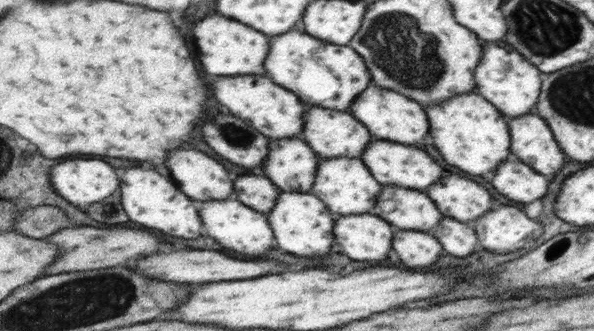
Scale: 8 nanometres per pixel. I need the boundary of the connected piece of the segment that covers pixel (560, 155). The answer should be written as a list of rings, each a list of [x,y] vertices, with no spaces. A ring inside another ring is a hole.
[[[536,112],[509,118],[512,153],[544,176],[564,166],[564,152],[556,144],[548,122]]]

